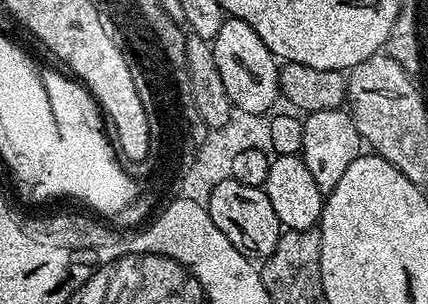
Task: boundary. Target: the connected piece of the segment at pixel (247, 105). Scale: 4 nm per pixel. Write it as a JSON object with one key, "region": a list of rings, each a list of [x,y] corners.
{"region":[[[229,16],[210,44],[231,104],[239,111],[254,115],[271,112],[274,101],[280,97],[278,61],[253,27],[240,18]]]}

